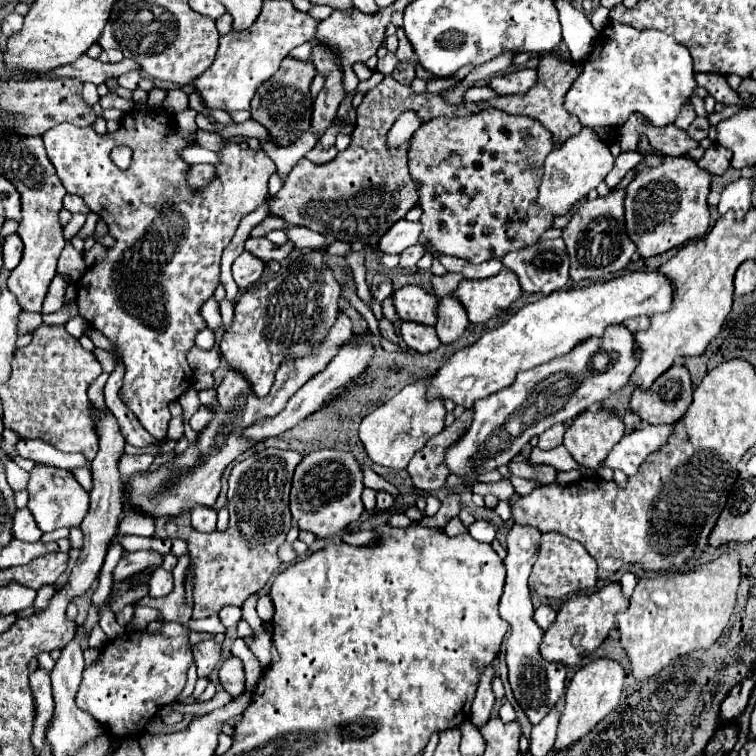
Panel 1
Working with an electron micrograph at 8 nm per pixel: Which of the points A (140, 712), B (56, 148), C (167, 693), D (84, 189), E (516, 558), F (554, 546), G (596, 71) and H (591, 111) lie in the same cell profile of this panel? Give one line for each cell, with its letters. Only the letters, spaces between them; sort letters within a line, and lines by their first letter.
A C
B D
E
F
G H

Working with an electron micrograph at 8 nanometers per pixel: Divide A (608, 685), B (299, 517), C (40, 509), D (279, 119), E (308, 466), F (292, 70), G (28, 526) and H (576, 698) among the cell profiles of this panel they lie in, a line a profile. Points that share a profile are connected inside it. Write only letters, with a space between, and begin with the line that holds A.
A H
B E
C
D F
G

